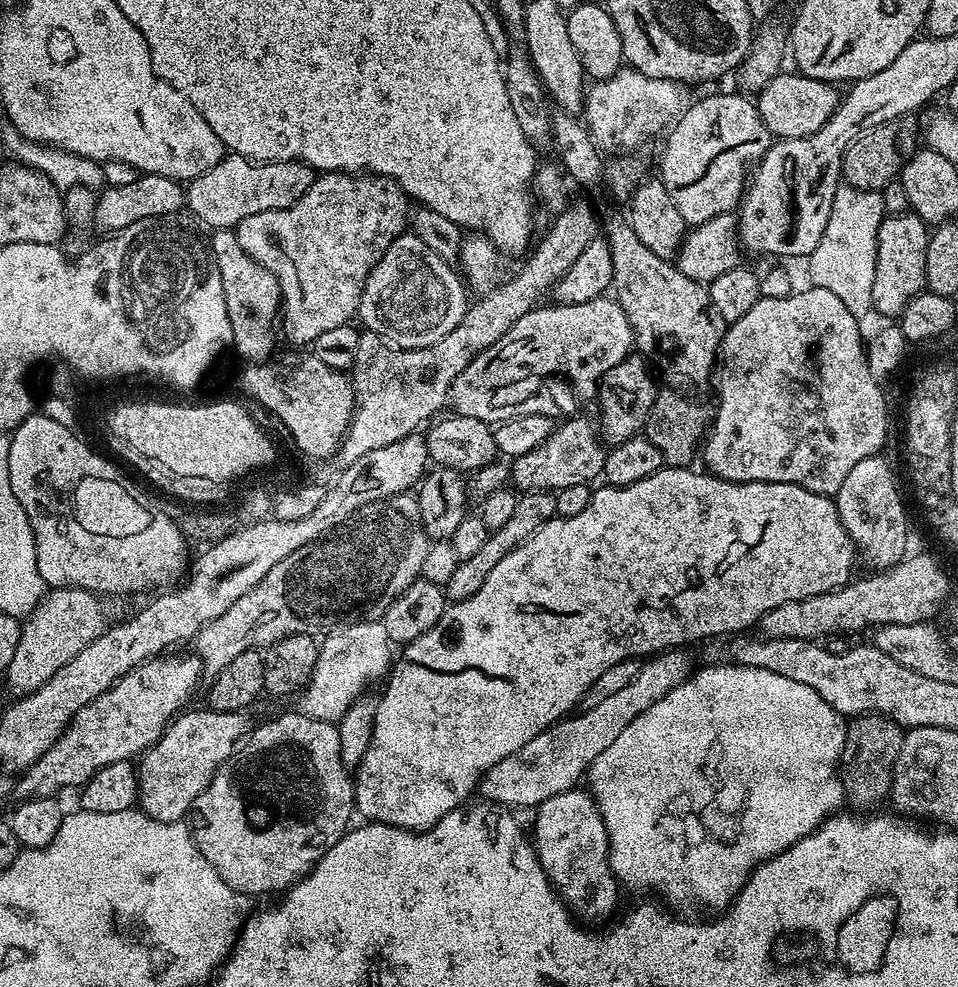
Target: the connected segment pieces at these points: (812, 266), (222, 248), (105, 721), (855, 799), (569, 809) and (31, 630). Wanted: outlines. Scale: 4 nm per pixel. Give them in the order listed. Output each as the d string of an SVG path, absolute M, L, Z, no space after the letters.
M841 183L840 189L834 194L834 206L830 210L830 222L826 222L826 230L813 250L812 255L807 257L808 272L812 275L811 283L822 290L830 290L835 294L854 314L858 321L867 321L868 315L873 315L872 287L874 286L874 274L876 273L876 251L878 250L878 230L886 213L884 201L880 192L867 192L851 188L849 184Z
M218 228L211 235L212 257L214 262L218 262L218 270L222 274L222 294L226 298L226 314L230 314L231 347L236 348L244 362L263 362L273 355L276 336L272 331L275 328L277 331L278 317L282 312L278 278L254 262L254 258L250 258L250 254L238 246L233 229Z
M164 654L159 657L155 657L153 659L147 660L145 663L135 667L130 672L126 673L124 676L121 676L117 682L115 682L112 687L108 691L102 693L102 695L98 696L95 700L88 703L86 706L82 707L80 711L73 717L65 731L59 737L57 742L53 744L53 746L46 750L42 756L40 756L39 760L36 763L31 765L31 767L27 768L25 772L13 783L12 791L16 793L16 796L23 798L23 796L28 797L29 800L36 799L38 797L53 797L57 795L58 791L64 790L66 788L70 788L74 786L74 788L83 787L92 779L92 776L96 772L100 772L108 765L112 765L114 762L124 761L124 760L132 760L136 757L139 757L142 753L146 752L156 744L157 741L160 740L160 736L165 730L168 729L168 725L172 723L173 720L176 719L177 716L180 715L181 712L185 711L188 699L192 696L192 691L195 690L196 687L200 684L200 676L202 677L202 665L200 662L200 657L195 654L189 654L189 656L172 656L176 654Z
M857 716L848 724L844 749L840 755L840 781L844 787L847 807L852 810L872 810L880 799L892 790L892 764L898 762L905 729L886 716Z
M579 787L571 788L568 792L554 794L554 798L546 798L546 802L539 804L534 812L536 825L533 826L532 832L530 828L530 836L534 841L538 862L548 875L552 887L556 889L556 895L581 921L600 920L603 916L610 915L616 908L618 881L610 870L608 861L608 831L604 815L600 813L600 807L593 800L591 791L580 791Z
M53 588L45 591L33 612L21 623L22 638L18 651L6 670L8 688L13 697L21 698L49 682L54 674L90 646L113 623L116 608L111 599L81 588Z

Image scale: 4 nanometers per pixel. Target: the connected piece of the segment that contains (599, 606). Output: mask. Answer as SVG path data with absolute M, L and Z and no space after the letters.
M665 466L650 478L642 478L642 482L634 482L630 486L597 487L592 493L590 506L586 506L582 514L574 514L574 518L565 520L553 518L546 521L530 539L510 550L510 554L506 554L506 558L502 558L502 562L490 570L478 594L449 603L433 628L403 645L401 652L404 653L401 656L399 653L393 663L383 685L384 693L379 693L376 701L374 734L370 738L370 746L362 762L354 769L354 808L359 815L360 812L364 815L365 821L405 828L408 832L425 832L446 814L461 807L471 792L477 791L484 773L494 766L494 762L510 758L510 754L522 750L530 738L565 719L577 707L575 704L587 697L592 684L598 682L606 670L610 670L610 666L618 666L618 662L623 660L651 658L661 652L680 650L688 646L684 644L704 640L707 636L731 637L733 634L747 633L752 630L748 628L755 629L770 610L786 602L798 602L834 592L853 579L852 567L858 564L856 544L842 526L833 497L819 496L802 486L786 482L734 482L704 470L692 471L691 467Z

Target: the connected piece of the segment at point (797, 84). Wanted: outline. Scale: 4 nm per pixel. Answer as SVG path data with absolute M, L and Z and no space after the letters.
M784 70L759 91L754 103L762 122L772 131L773 137L781 140L806 138L814 134L814 130L822 130L822 126L826 126L826 122L840 105L841 93L836 93L832 88L835 87L829 81L801 76L795 70Z

